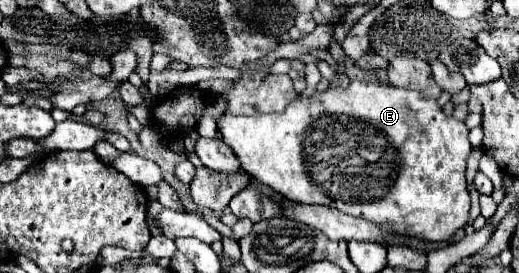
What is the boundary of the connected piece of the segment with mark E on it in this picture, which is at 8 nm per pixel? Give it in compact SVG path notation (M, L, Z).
M351 79L349 89L329 89L323 93L313 93L311 97L297 97L293 103L287 105L283 113L275 115L253 115L253 117L233 117L233 115L223 115L217 121L219 133L231 149L235 149L235 155L239 157L243 169L253 175L257 181L269 185L273 191L279 195L299 201L299 203L311 203L311 205L331 205L347 215L353 217L363 217L375 225L387 225L391 233L403 233L403 235L413 235L425 241L449 241L453 233L469 223L469 209L471 209L471 197L467 191L467 181L465 181L465 161L467 155L471 153L471 143L467 139L469 129L465 127L463 121L457 121L455 117L447 117L441 107L437 105L435 99L425 99L419 97L419 93L411 89L399 89L393 85L381 87L375 83L365 83L359 79Z

